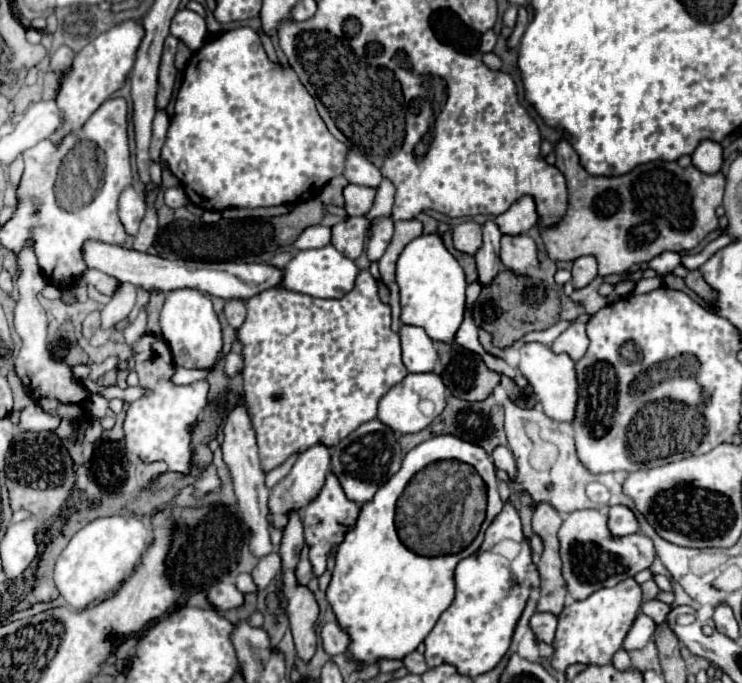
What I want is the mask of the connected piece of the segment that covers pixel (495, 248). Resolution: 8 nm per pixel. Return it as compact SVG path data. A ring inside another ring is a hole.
M486 221L482 225L482 233L484 233L484 243L478 249L476 257L476 267L478 267L478 281L482 285L490 283L490 279L494 279L494 275L498 275L500 271L500 229L494 221Z

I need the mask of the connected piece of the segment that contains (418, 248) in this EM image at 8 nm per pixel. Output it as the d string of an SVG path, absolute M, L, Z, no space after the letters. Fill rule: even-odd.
M420 235L406 245L396 263L396 283L400 289L400 323L422 327L432 341L454 343L456 331L466 311L466 277L458 261L448 253L440 235Z

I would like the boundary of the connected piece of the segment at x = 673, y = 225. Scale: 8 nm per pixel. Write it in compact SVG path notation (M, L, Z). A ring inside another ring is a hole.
M566 139L556 147L556 167L566 179L568 209L558 223L540 231L548 257L554 261L594 255L600 277L626 273L664 251L690 251L718 227L716 207L722 203L726 185L720 171L706 175L694 165L684 169L674 161L652 161L626 175L594 177L578 163Z

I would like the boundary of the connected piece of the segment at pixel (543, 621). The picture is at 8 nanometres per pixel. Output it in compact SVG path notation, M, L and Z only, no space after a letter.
M534 613L534 617L530 619L530 627L536 633L536 639L544 643L552 643L556 623L558 623L558 617L554 613Z

